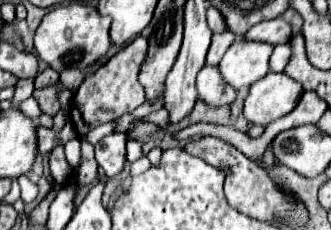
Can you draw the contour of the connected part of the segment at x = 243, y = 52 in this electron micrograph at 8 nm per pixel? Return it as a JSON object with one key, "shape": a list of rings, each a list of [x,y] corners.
{"shape":[[[235,39],[219,63],[221,75],[235,89],[249,87],[269,73],[271,53],[273,45],[269,43]]]}

